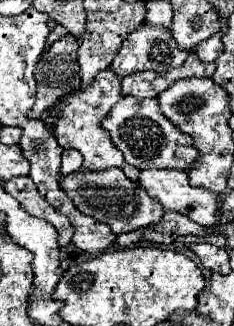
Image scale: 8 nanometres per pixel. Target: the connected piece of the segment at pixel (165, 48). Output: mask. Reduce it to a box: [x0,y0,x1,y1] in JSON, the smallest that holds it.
[110,25,190,77]

